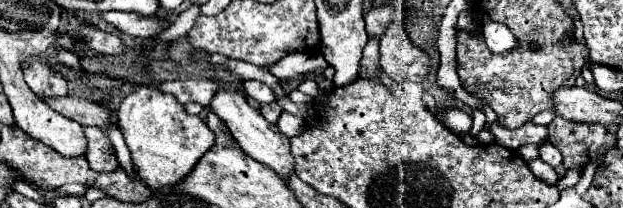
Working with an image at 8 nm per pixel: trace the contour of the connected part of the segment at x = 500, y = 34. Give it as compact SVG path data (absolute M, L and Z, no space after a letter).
M490 19L484 21L484 37L486 37L486 43L492 51L508 51L508 49L516 47L516 39L508 31L508 27L494 23Z

